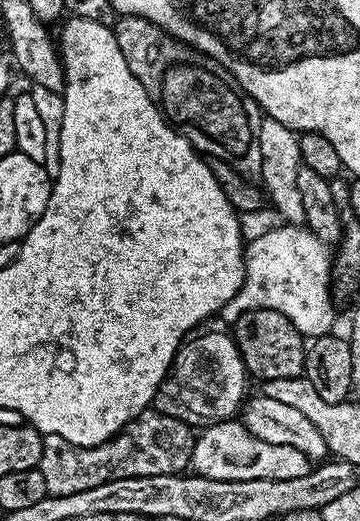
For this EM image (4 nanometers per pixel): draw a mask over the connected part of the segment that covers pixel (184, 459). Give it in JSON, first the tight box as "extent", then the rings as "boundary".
{"extent":[39,409,195,498],"boundary":[[[155,409],[144,410],[135,420],[131,420],[114,438],[108,438],[98,446],[76,446],[63,436],[46,434],[43,437],[43,456],[39,469],[43,472],[43,480],[47,484],[47,495],[58,498],[71,496],[75,492],[87,492],[87,488],[96,488],[98,484],[107,484],[107,480],[123,480],[135,476],[163,476],[179,474],[192,463],[195,434],[190,423],[175,420],[175,416],[167,416]]]}

